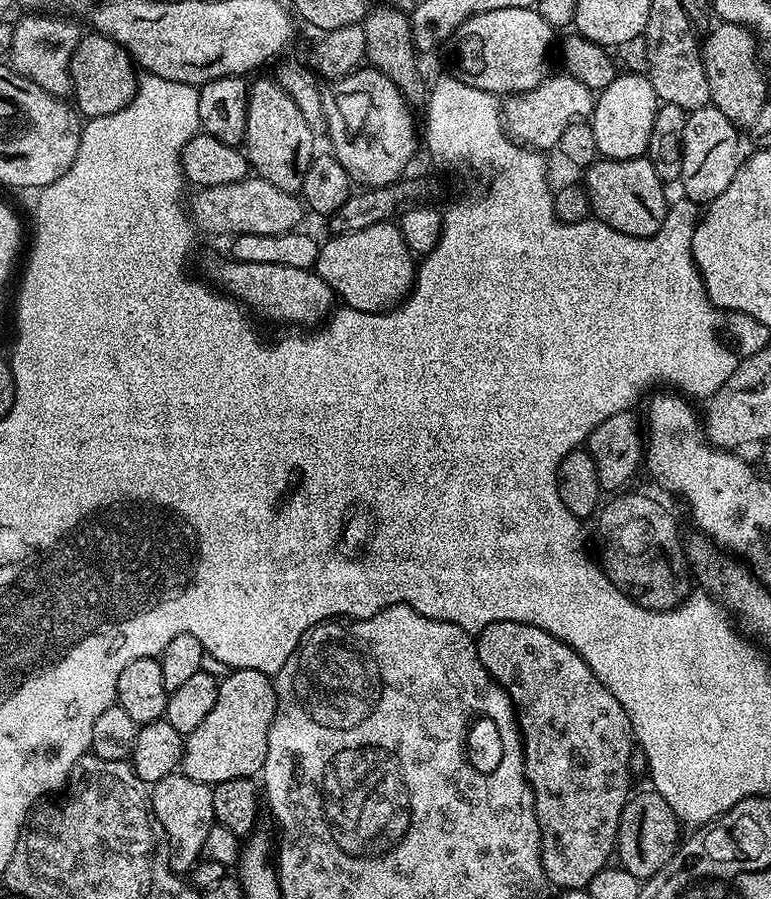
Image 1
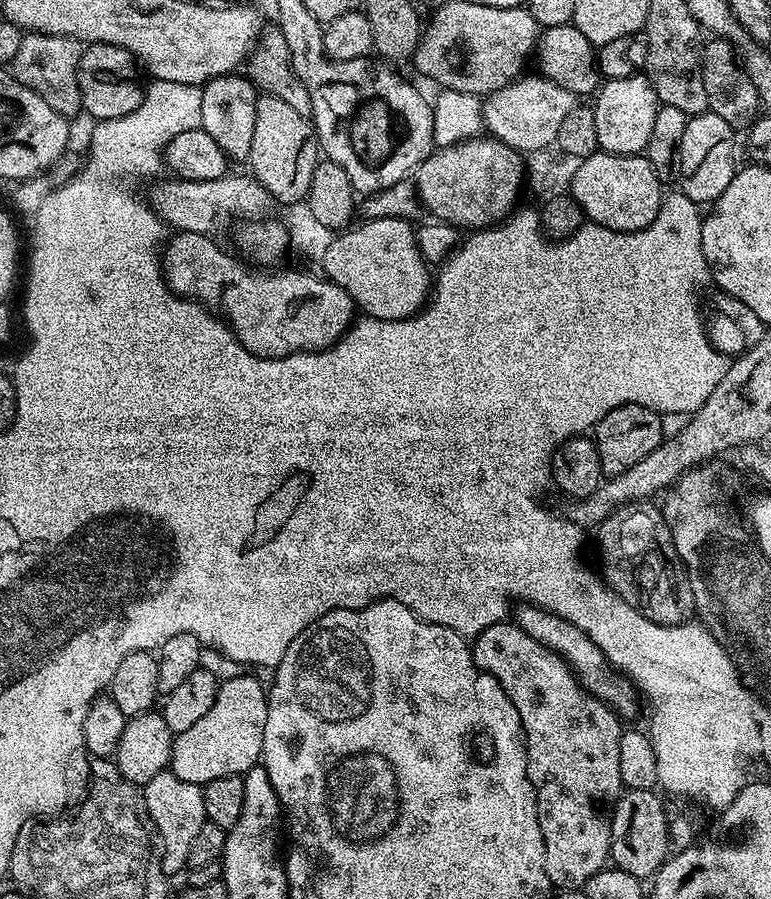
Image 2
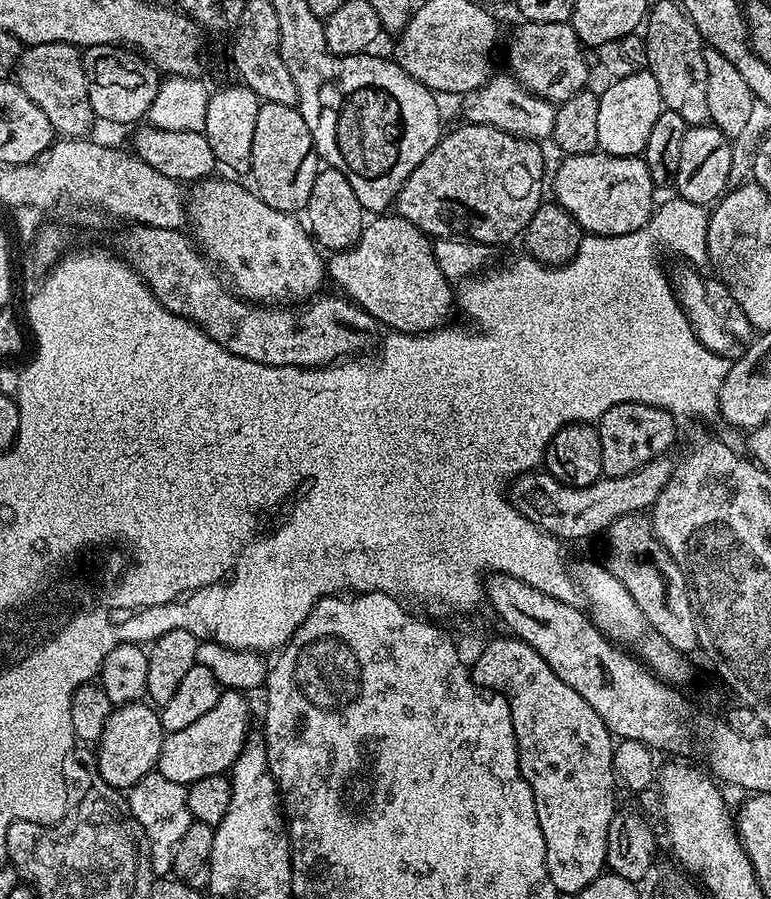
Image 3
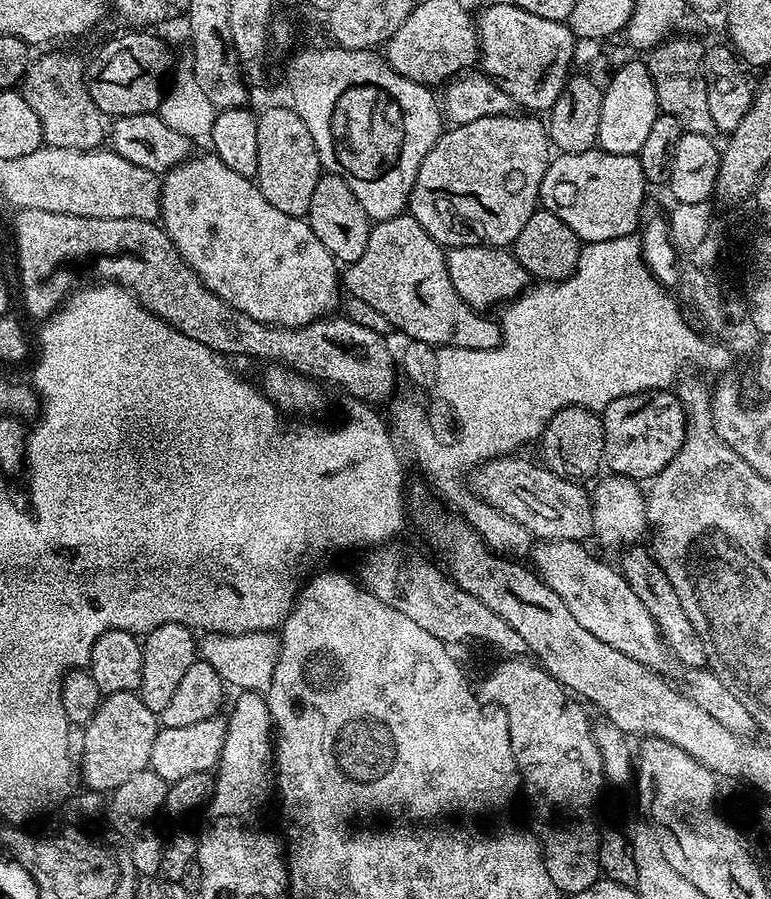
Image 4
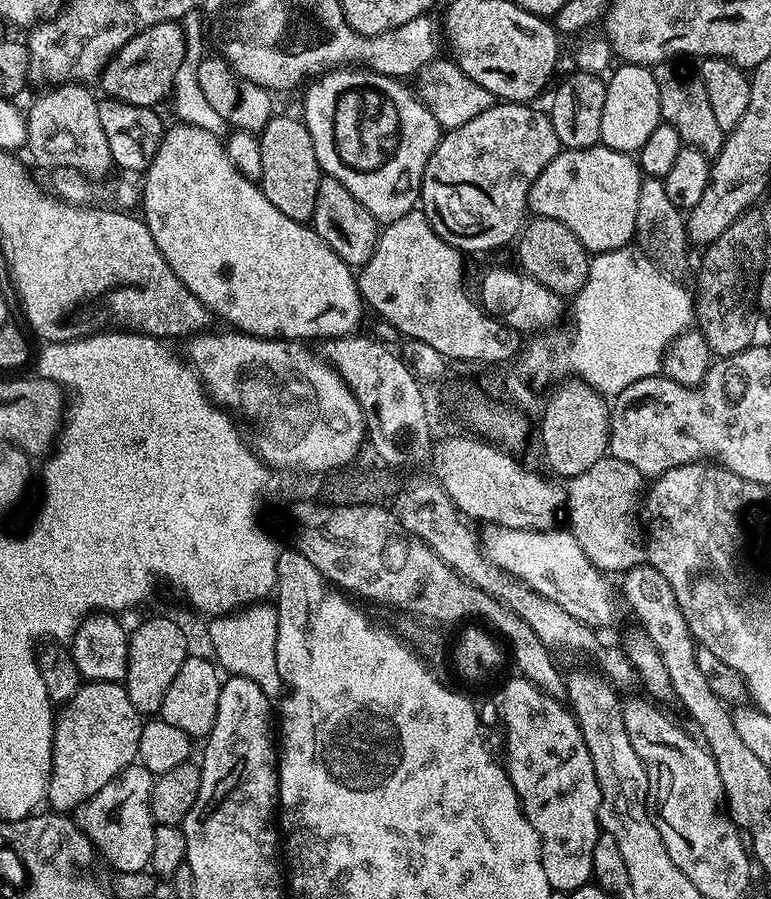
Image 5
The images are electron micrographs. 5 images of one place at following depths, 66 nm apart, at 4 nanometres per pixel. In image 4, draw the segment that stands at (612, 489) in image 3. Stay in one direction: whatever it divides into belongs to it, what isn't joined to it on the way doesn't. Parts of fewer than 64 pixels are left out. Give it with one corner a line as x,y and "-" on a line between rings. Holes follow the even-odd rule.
523,455
499,456
477,464
470,472
470,491
477,500
483,500
491,508
496,508
518,526
527,530
529,537
537,541
578,540
587,541
592,534
591,508
592,498
589,489
583,483
556,476
543,463
523,460

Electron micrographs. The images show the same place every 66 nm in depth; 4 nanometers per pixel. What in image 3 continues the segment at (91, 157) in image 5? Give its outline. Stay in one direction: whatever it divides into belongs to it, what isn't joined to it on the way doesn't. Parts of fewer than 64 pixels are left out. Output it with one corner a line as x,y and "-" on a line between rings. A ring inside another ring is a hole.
46,42
25,47
14,73
15,83
20,85
26,98
34,102
50,118
50,126
61,137
84,138
94,125
90,90
84,73
81,49
75,44

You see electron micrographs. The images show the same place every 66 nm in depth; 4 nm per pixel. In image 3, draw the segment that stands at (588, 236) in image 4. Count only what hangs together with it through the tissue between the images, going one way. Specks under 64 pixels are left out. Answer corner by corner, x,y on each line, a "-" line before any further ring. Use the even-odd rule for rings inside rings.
599,150
587,152
581,156
564,156
560,169
556,172
556,181
550,188
556,191
555,203
564,207
580,223
585,233
594,236
621,236
637,232
652,217
654,203
652,192
654,185
650,170
640,156
610,156

